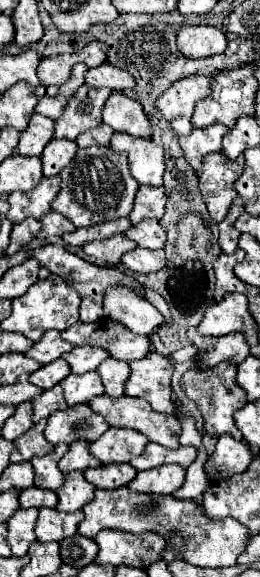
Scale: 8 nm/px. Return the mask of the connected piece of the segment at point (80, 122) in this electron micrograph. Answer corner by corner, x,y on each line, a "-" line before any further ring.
88,84
80,86
64,106
62,116
56,120
54,138
76,140
80,132
98,126
102,122
102,108
108,96
108,88
92,88

